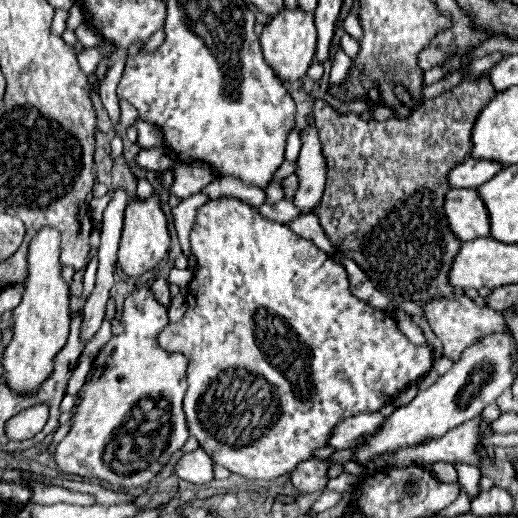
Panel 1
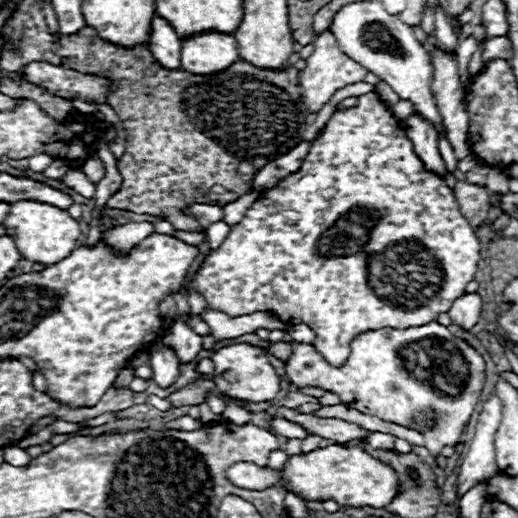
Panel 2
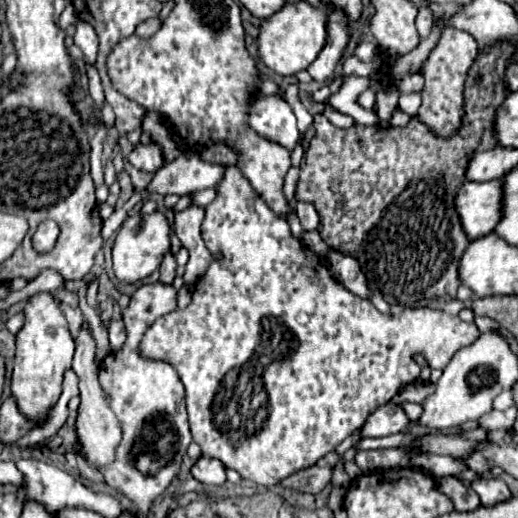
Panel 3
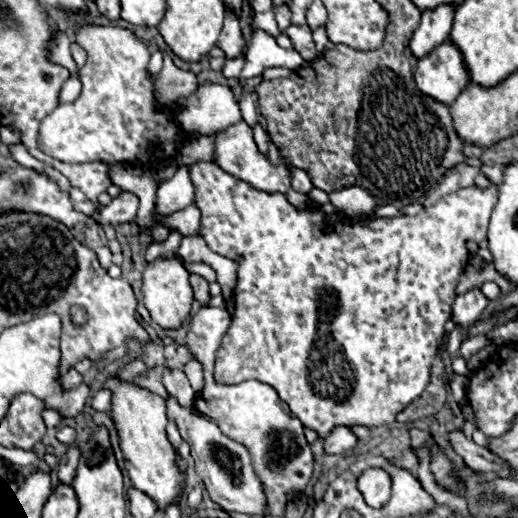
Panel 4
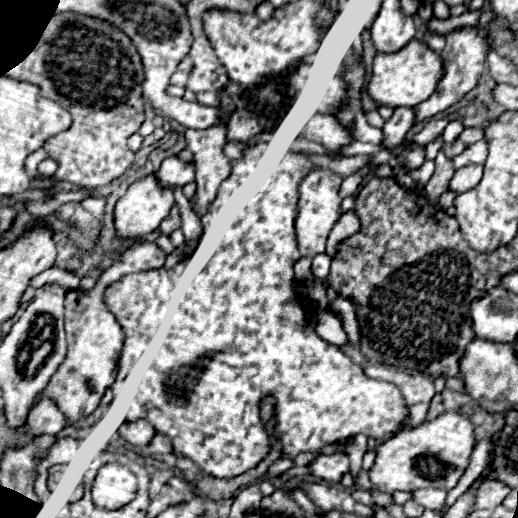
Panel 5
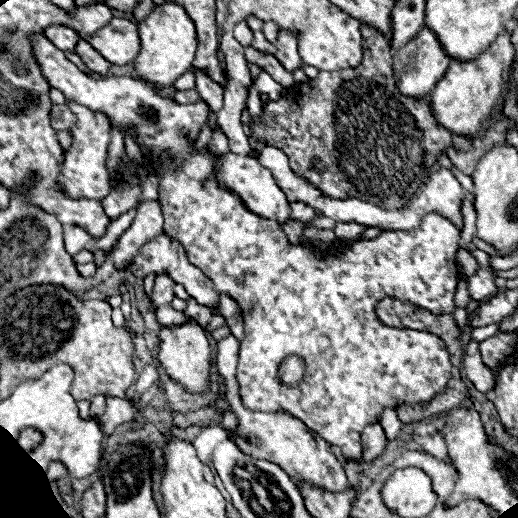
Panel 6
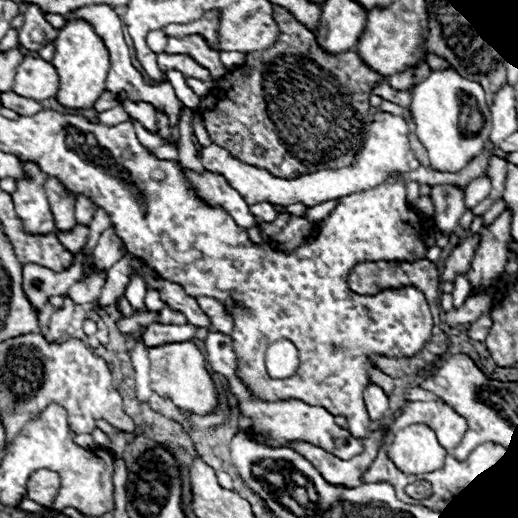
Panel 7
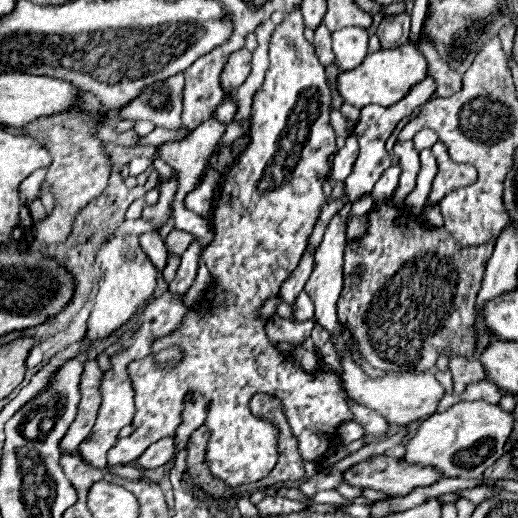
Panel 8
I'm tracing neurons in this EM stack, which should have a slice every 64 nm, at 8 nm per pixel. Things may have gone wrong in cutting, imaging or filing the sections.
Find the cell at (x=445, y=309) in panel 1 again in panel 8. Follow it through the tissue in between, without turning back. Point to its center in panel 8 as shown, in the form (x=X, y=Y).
(x=266, y=212)

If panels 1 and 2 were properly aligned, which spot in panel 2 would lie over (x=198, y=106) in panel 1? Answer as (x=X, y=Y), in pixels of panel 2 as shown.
(x=109, y=322)

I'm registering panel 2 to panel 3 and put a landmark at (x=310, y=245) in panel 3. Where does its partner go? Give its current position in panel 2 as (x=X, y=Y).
(x=248, y=210)

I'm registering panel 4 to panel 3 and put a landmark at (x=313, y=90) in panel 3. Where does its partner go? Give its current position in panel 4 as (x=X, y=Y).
(x=233, y=59)

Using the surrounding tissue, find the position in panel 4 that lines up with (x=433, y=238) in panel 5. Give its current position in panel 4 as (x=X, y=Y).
(x=347, y=81)

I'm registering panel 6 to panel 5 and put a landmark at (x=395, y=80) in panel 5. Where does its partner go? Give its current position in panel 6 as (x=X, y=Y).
(x=164, y=61)

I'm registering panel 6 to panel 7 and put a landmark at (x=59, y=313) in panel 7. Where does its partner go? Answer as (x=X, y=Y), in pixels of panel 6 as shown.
(x=90, y=278)

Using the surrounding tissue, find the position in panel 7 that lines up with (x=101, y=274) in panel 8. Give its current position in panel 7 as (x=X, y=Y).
(x=170, y=396)

